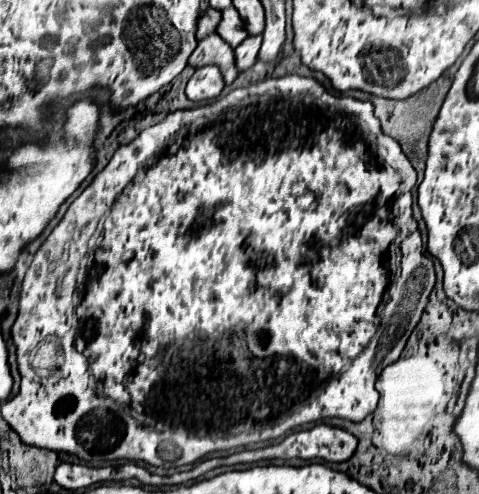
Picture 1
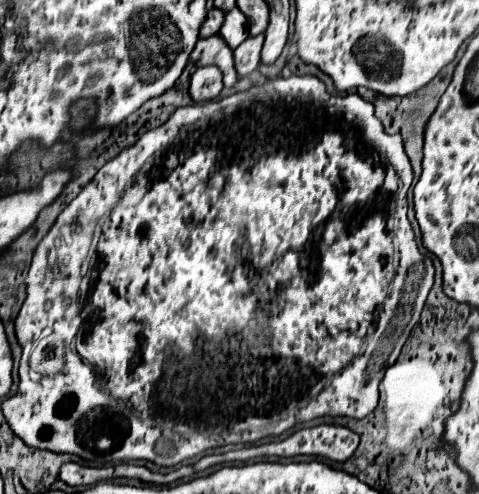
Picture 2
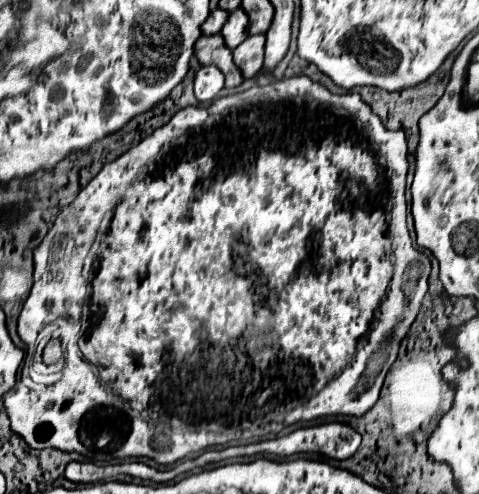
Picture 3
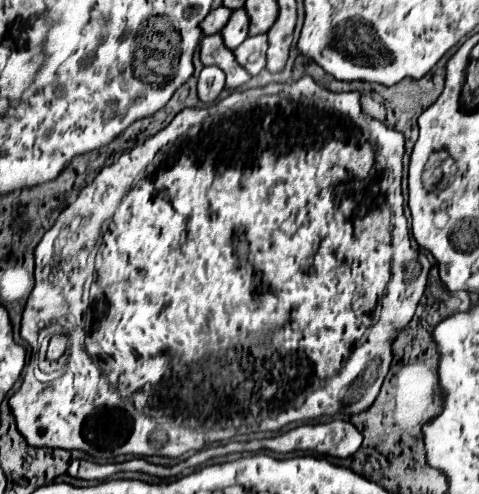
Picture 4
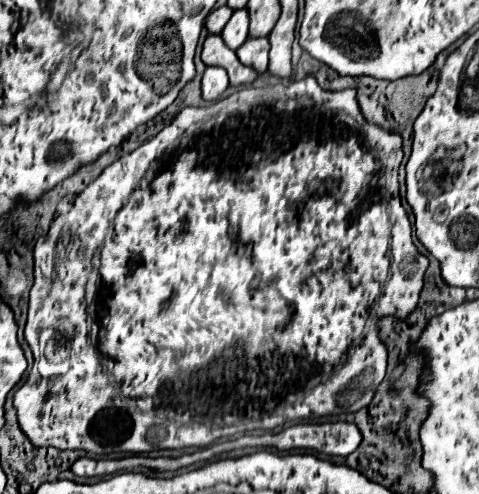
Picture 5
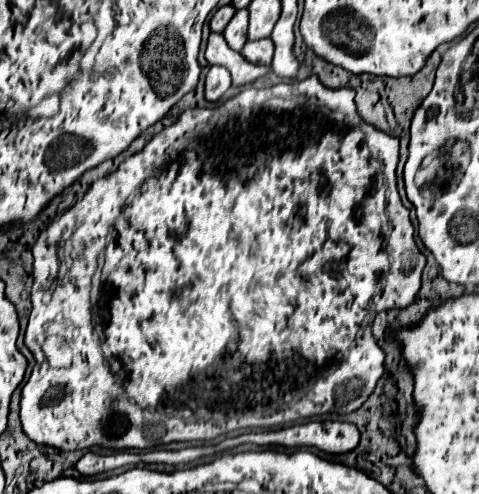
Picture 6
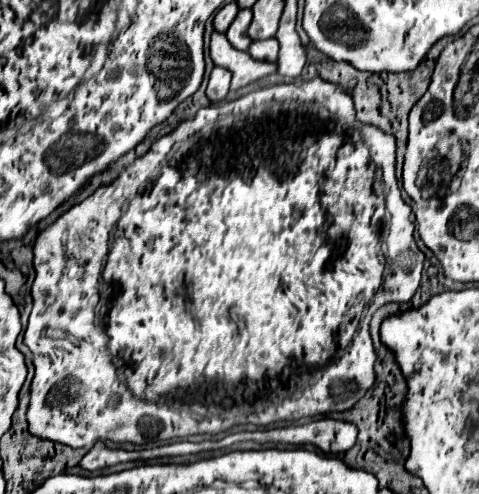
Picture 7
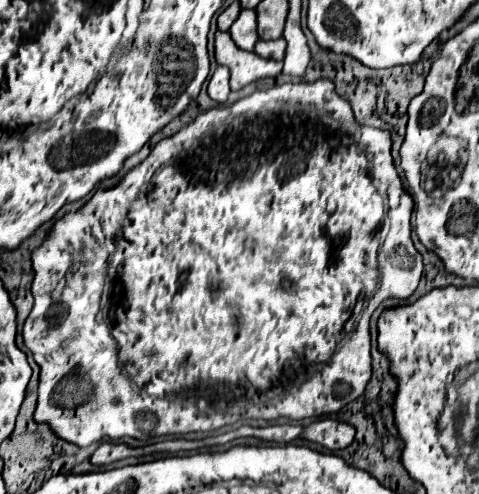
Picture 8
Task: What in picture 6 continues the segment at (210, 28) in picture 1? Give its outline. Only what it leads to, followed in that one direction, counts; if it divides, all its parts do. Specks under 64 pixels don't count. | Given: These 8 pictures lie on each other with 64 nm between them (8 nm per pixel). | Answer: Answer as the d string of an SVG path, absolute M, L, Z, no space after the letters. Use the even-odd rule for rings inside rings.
M232 4L218 8L218 12L216 12L216 14L212 16L212 20L210 20L210 28L212 28L212 32L224 32L226 24L232 20L234 14L236 14L236 8L234 8Z

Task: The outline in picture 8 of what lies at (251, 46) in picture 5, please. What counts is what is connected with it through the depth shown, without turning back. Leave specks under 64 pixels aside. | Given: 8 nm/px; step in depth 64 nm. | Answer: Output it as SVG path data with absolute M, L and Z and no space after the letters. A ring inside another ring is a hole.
M278 38L278 40L260 40L254 48L254 52L262 58L272 58L272 60L284 60L284 52L286 52L286 40Z

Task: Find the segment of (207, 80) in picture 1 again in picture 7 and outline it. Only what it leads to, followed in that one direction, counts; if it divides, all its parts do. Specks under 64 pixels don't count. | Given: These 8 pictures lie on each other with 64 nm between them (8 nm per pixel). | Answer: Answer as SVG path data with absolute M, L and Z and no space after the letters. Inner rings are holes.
M216 66L210 74L210 82L208 82L208 88L206 88L206 96L212 100L212 102L222 102L228 94L228 86L230 86L230 72Z

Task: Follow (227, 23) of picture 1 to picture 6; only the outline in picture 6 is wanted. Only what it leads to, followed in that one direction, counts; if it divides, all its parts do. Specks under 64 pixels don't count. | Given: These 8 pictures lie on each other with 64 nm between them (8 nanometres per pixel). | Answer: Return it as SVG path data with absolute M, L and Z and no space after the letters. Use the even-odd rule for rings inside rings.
M238 10L236 16L230 20L230 24L226 26L224 38L234 50L240 52L244 48L244 44L248 42L246 30L248 30L248 10Z

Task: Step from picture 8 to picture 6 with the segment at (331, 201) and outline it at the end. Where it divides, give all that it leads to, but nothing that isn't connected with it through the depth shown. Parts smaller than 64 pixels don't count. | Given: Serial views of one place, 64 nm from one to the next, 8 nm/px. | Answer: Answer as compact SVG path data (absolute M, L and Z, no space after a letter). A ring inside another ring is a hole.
M312 74L312 76L308 76L308 78L306 78L306 80L302 80L302 82L294 82L294 84L276 84L276 86L272 86L272 88L264 88L264 90L256 90L256 88L248 88L248 90L244 90L244 92L240 92L240 94L236 94L236 96L234 96L234 98L230 98L230 100L226 100L226 102L224 102L224 104L220 104L220 106L218 106L218 108L192 108L192 110L186 110L186 112L184 112L184 114L182 114L182 116L180 116L180 118L178 118L178 122L176 122L176 124L172 124L172 126L170 126L170 128L164 128L164 130L162 130L162 132L160 132L160 134L156 134L156 136L154 136L154 138L152 138L152 140L150 140L150 142L148 142L148 144L146 144L146 146L144 146L144 150L142 150L142 152L138 152L138 154L134 154L134 156L130 156L130 158L128 158L128 160L126 160L126 162L122 162L122 164L120 164L120 168L118 168L118 170L116 170L116 172L114 172L114 174L110 174L110 176L106 176L106 178L100 178L100 180L96 180L96 182L94 182L94 184L92 184L92 186L90 186L90 190L88 190L88 192L86 192L86 194L84 194L84 198L82 198L82 200L80 200L80 202L76 202L76 204L74 204L74 206L72 206L72 208L70 208L70 210L66 210L66 212L64 212L64 214L62 214L62 216L60 216L60 218L58 218L58 220L54 220L54 222L52 222L52 224L48 224L48 226L46 226L46 230L44 230L44 232L40 232L40 236L38 236L38 240L36 240L36 242L34 242L34 246L32 246L32 252L34 252L34 284L32 284L32 314L30 314L30 320L28 320L28 328L26 328L26 342L24 342L24 344L26 344L26 346L28 346L28 350L30 350L30 352L32 352L32 354L34 354L34 358L36 358L36 366L34 366L34 370L32 370L32 376L30 376L30 380L28 380L28 382L26 382L26 386L24 386L24 388L22 388L22 402L20 402L20 420L22 420L22 426L24 426L24 432L26 432L26 434L28 434L28 438L30 438L30 440L34 440L34 442L38 442L38 444L48 444L48 446L56 446L56 448L62 448L62 450L90 450L90 448L114 448L114 450L122 450L122 448L140 448L140 450L144 450L144 448L152 448L152 446L158 446L158 444L170 444L170 442L192 442L192 440L214 440L214 438L218 438L218 436L222 436L222 434L226 434L226 432L230 432L230 430L236 430L236 428L270 428L270 426L278 426L278 424L290 424L290 422L298 422L298 420L306 420L306 418L312 418L312 416L320 416L320 414L328 414L328 412L336 412L336 414L350 414L350 412L354 412L354 410L358 410L358 408L360 408L360 406L362 406L362 404L364 404L364 402L366 402L366 398L368 398L368 396L370 396L370 394L372 394L372 390L374 390L374 386L376 386L376 382L378 382L378 378L380 378L380 376L382 376L382 372L384 372L384 352L382 352L382 350L380 350L380 346L378 346L378 344L376 344L376 342L374 342L374 338L372 338L372 330L370 330L370 324L372 324L372 320L374 320L374 316L376 316L376 312L380 312L380 310L388 310L388 308L404 308L404 306L408 306L408 304L412 304L412 300L414 300L414 298L416 298L416 292L418 292L418 290L420 290L420 274L422 274L422 268L424 268L424 264L426 264L426 256L424 256L424 254L422 254L422 252L420 252L420 250L418 250L418 246L416 246L416 242L414 242L414 226L412 226L412 222L410 222L410 216L408 216L408 214L410 214L410 212L408 212L408 208L404 208L404 206L402 206L402 202L400 202L400 194L398 194L398 190L396 190L396 164L398 164L398 140L396 140L396 136L390 136L390 134L386 134L386 132L382 132L382 130L378 130L378 128L372 128L372 126L370 126L370 124L366 124L366 122L364 122L364 120L360 120L360 116L358 116L358 112L356 112L356 104L354 104L354 90L350 90L350 88L328 88L328 86L324 86L324 84L322 84L322 82L320 82L320 80L318 80L318 76L314 76L314 74ZM140 184L142 184L142 186L140 186ZM320 184L324 184L324 185L320 185ZM138 186L140 186L140 188L138 188ZM134 188L138 188L138 190L136 190L136 192L132 192L132 190L134 190ZM130 194L132 194L132 196L130 196ZM126 198L128 198L128 204L124 204L124 202L126 202ZM122 206L124 206L124 212L122 212ZM198 208L200 208L200 210L198 210ZM304 208L306 208L306 210L304 210ZM116 218L118 218L118 220L116 220ZM114 222L116 222L116 224L114 224ZM112 224L114 224L114 226L112 226ZM110 226L112 226L112 232L110 232ZM192 230L194 230L194 232L192 232ZM108 232L110 232L110 236L108 236ZM106 236L108 236L108 244L106 244ZM104 244L106 244L106 256L104 256L104 268L106 268L106 270L104 270L104 268L102 268L102 288L104 288L104 278L106 278L106 290L104 290L104 296L102 296L102 298L106 298L106 300L104 300L104 304L102 304L102 308L104 308L104 312L102 312L102 318L104 318L104 324L106 324L106 328L104 328L104 334L106 334L106 340L104 340L104 344L102 344L102 352L104 352L104 356L102 356L102 352L100 352L100 340L102 340L102 338L100 338L100 336L98 336L98 334L94 334L94 328L92 328L92 312L90 312L90 304L92 304L92 302L90 302L90 290L92 290L92 276L94 276L94 272L96 272L96 268L98 268L98 254L100 254L100 252L104 252ZM302 260L304 260L304 262L302 262ZM188 286L190 286L190 288L188 288ZM160 308L162 308L162 310L160 310ZM148 312L150 312L150 314L148 314ZM52 332L54 332L54 334L56 334L56 336L62 336L62 338L64 338L64 340L66 340L66 342L68 342L68 346L70 346L70 348L72 348L72 354L74 354L74 358L72 358L72 364L70 364L70 366L62 366L62 368L52 368L52 366L50 366L50 362L48 362L48 360L46 360L46 358L44 358L44 350L42 350L42 344L44 344L44 340L46 340L46 338L48 338L48 336L50 336L50 334L52 334ZM234 332L236 332L236 334L234 334ZM276 350L280 350L280 352L276 352ZM104 358L106 358L106 360L108 360L108 364L110 364L110 366L108 366L108 364L106 364L106 360L104 360ZM92 360L94 360L94 362L92 362ZM216 364L228 364L228 366L216 366ZM232 364L236 364L236 368L232 368ZM110 368L112 368L112 370L114 370L114 374L116 374L116 378L114 378L114 374L112 374L112 370L110 370ZM300 370L302 370L302 372L300 372ZM236 372L238 372L238 374L236 374ZM232 374L234 374L234 376L232 376ZM300 374L304 374L304 376L300 376ZM254 380L256 380L256 382L254 382ZM116 382L118 382L118 384L122 384L122 386L124 386L124 388L120 388L120 386L118 386L118 384L116 384ZM124 390L126 390L126 396L124 396ZM128 398L134 398L134 400L136 400L136 404L132 404L132 402L130 402L130 400L128 400ZM138 404L144 404L144 408L140 408L140 406L138 406ZM216 408L218 408L218 410L216 410ZM148 410L152 410L152 412L148 412ZM212 410L214 410L214 412L212 412Z

